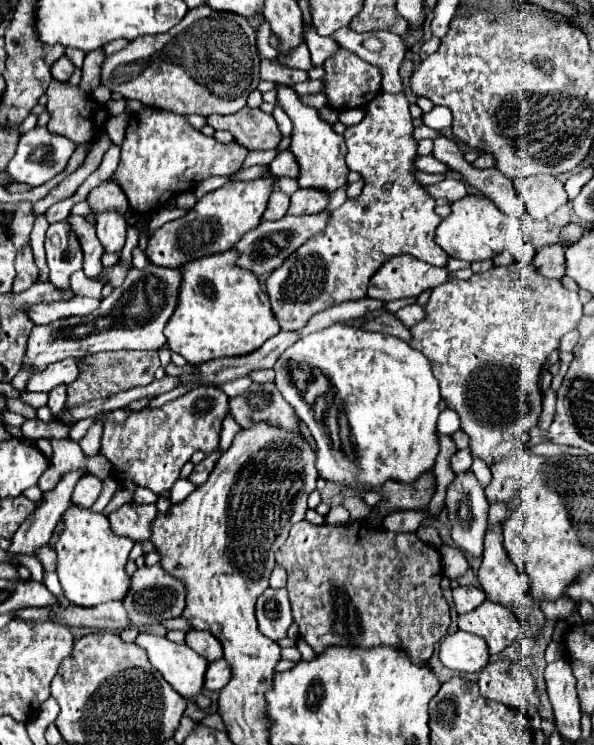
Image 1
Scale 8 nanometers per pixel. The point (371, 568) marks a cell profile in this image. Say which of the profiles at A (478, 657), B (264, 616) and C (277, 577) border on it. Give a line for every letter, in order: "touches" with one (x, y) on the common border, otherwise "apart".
A: touches (441, 638)
B: touches (290, 604)
C: touches (285, 571)

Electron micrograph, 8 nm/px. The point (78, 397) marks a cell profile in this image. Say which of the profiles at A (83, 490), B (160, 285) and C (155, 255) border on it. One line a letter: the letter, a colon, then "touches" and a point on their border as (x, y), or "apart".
A: apart
B: touches (118, 350)
C: apart

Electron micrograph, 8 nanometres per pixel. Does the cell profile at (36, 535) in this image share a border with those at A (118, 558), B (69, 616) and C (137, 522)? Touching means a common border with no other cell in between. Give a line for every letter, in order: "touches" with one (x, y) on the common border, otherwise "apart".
A: touches (64, 511)
B: apart
C: apart

